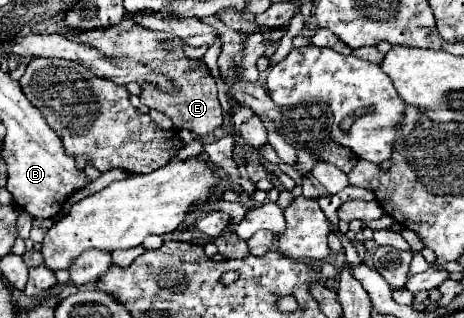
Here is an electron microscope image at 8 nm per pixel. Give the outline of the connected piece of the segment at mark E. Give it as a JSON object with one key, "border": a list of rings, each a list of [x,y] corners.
{"border":[[[122,22],[114,28],[100,28],[90,32],[78,32],[70,34],[74,42],[86,42],[88,46],[100,50],[106,58],[136,58],[138,62],[146,64],[148,70],[160,70],[160,74],[168,74],[172,82],[176,82],[176,94],[164,94],[162,90],[156,90],[154,86],[148,86],[146,82],[140,82],[140,102],[148,108],[154,108],[162,114],[166,114],[176,130],[190,130],[198,136],[210,134],[216,128],[222,126],[222,106],[218,102],[218,88],[214,78],[208,74],[206,64],[202,58],[188,58],[184,54],[184,40],[176,38],[168,32],[154,32],[144,26],[138,26],[134,22]]]}

